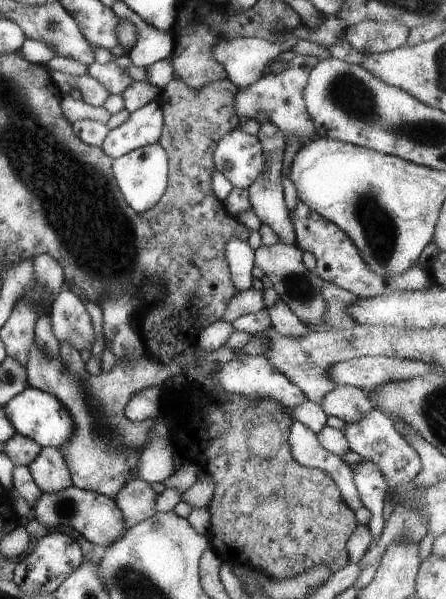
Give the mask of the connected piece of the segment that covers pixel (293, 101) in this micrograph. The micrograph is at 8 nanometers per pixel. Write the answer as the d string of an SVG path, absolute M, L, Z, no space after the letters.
M293 55L284 64L282 72L270 74L266 70L260 80L256 80L254 84L236 91L236 94L232 97L234 114L239 119L249 119L253 118L254 114L260 110L260 112L264 112L268 116L269 121L273 122L278 130L282 131L284 138L298 136L302 144L314 140L319 135L316 134L314 122L310 120L310 116L306 112L302 91L304 90L304 86L306 86L306 80L308 80L308 72L310 72L311 68L314 68L314 64L317 62L318 58L316 56Z

